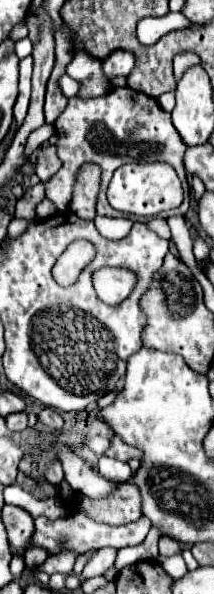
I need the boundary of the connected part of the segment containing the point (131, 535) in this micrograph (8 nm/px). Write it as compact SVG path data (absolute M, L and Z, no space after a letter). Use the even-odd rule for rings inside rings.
M68 506L68 516L60 518L60 520L48 520L46 516L40 516L34 520L34 534L32 534L32 546L44 546L50 554L60 554L64 550L76 550L78 554L84 554L86 550L92 548L104 548L104 546L114 546L114 548L124 548L124 546L136 546L140 542L144 542L148 530L150 530L150 522L148 518L140 518L132 524L124 524L124 526L110 526L110 524L100 524L90 520L88 516L84 516L82 512L74 510L76 506ZM60 540L66 540L66 548L60 548Z

